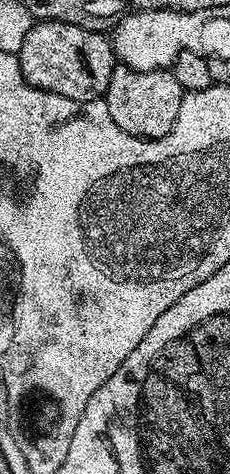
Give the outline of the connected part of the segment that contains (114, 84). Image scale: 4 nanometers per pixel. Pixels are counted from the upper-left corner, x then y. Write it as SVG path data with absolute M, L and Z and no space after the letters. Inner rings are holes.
M119 64L109 80L105 101L117 128L125 128L125 132L138 138L164 138L177 124L184 93L170 69L134 70Z

